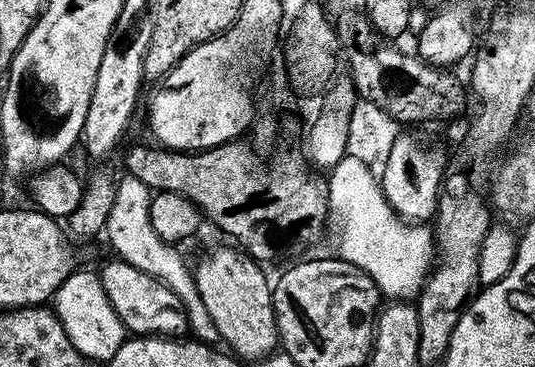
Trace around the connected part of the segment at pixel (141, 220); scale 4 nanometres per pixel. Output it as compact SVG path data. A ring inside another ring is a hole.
M124 175L115 186L115 197L113 198L113 206L107 215L107 226L105 229L105 237L111 243L111 248L118 259L129 262L129 266L137 266L137 270L141 270L145 274L149 274L153 278L157 278L165 286L169 286L173 290L173 294L177 294L177 298L181 298L183 309L187 315L187 323L189 332L194 339L200 342L215 342L219 340L219 331L213 326L213 322L209 318L209 314L205 310L205 302L201 302L201 294L195 285L195 278L190 267L183 265L183 256L179 253L180 249L173 244L167 244L161 238L157 238L157 230L153 230L153 226L149 222L149 202L151 201L152 189L145 186L145 182L141 182L141 178L133 178Z

